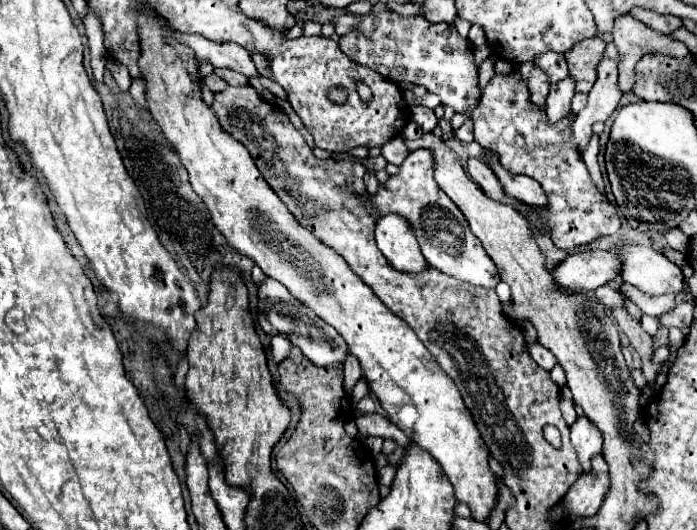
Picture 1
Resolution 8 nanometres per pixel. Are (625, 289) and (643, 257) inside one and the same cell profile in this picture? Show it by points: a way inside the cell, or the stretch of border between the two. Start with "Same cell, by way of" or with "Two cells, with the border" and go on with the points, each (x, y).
Two cells, with the border (624, 282), (632, 284), (632, 286), (636, 286), (637, 289), (640, 289), (642, 292), (645, 292), (650, 296), (677, 296)

